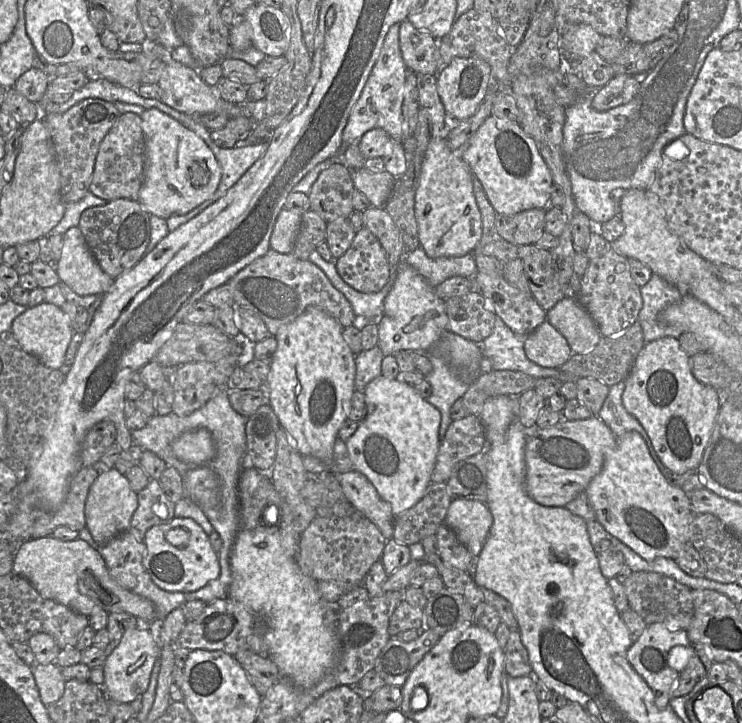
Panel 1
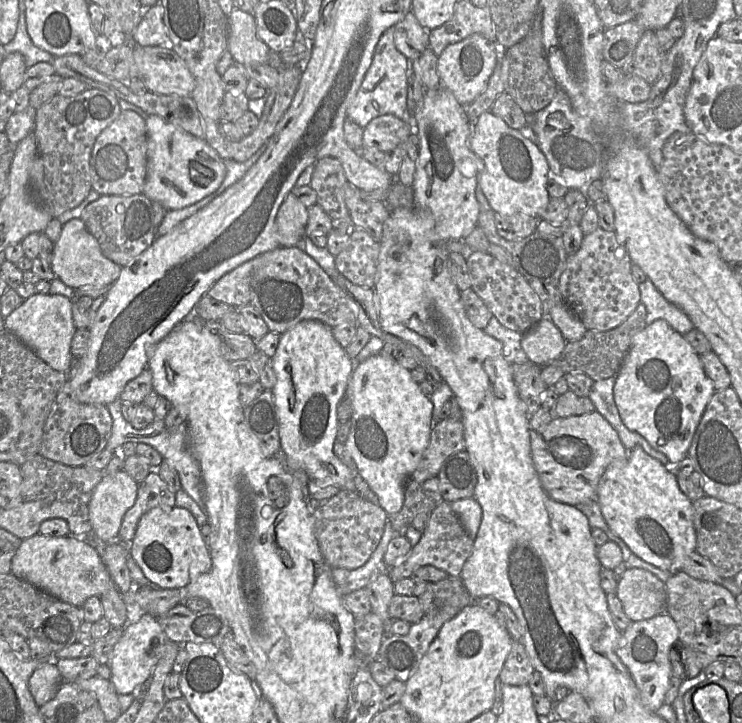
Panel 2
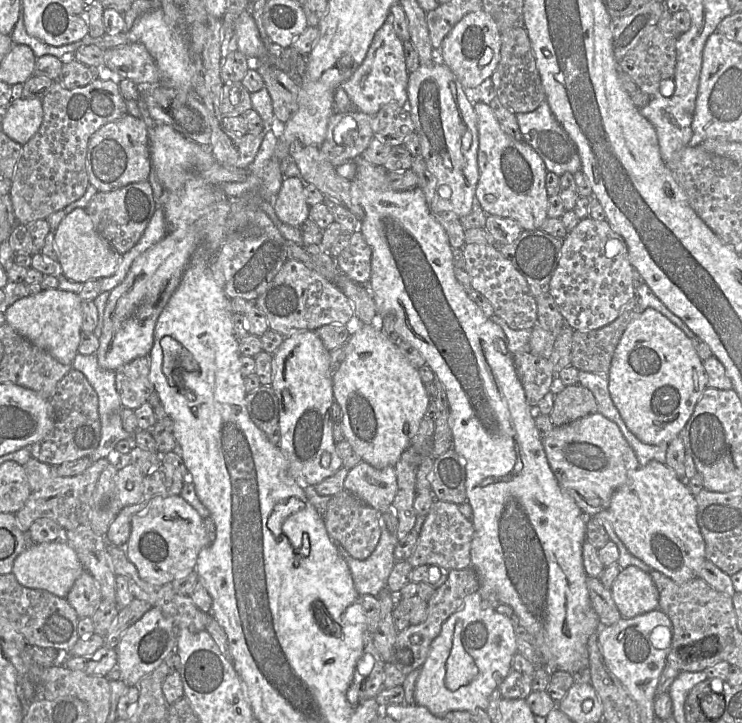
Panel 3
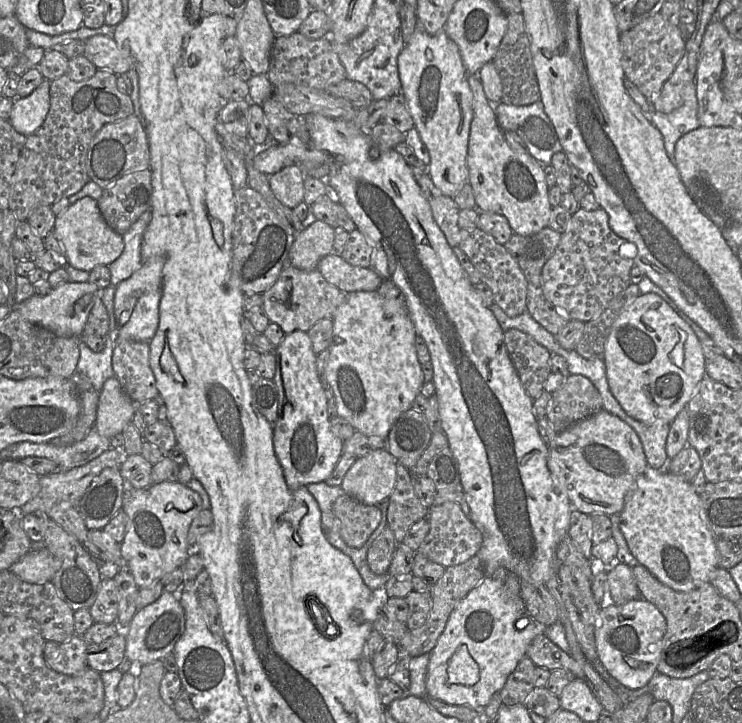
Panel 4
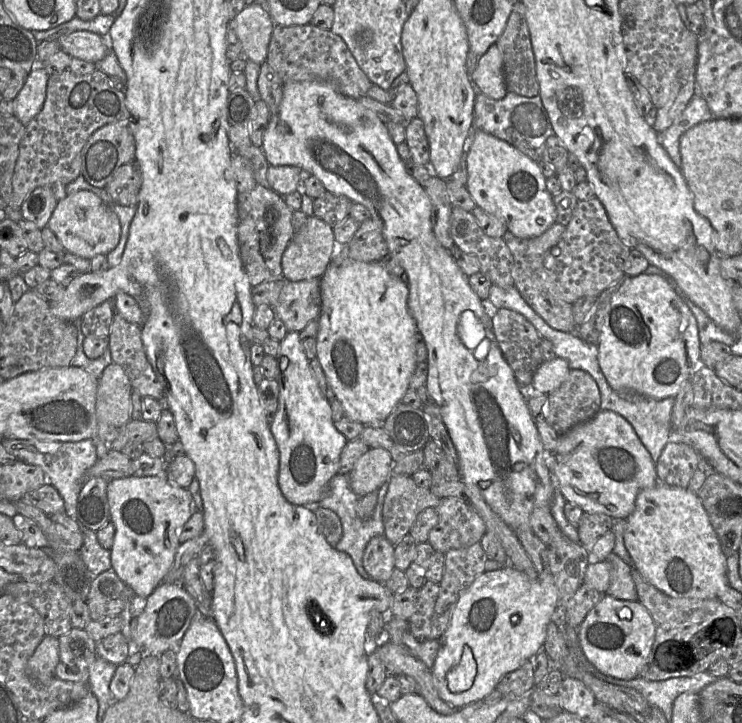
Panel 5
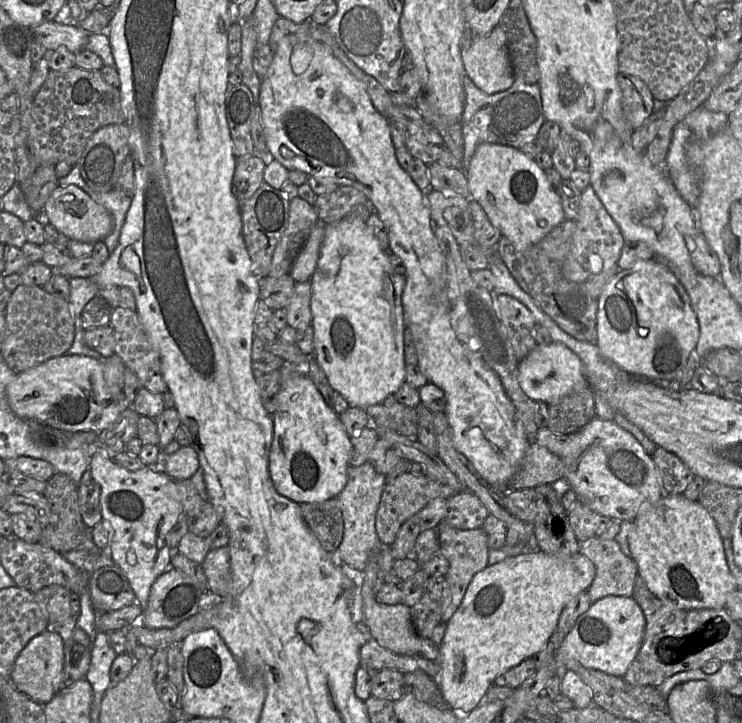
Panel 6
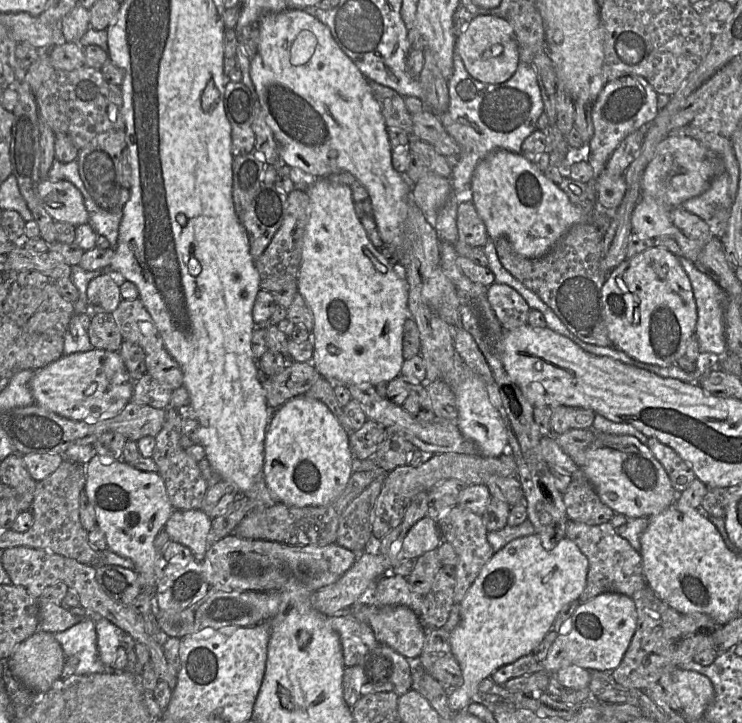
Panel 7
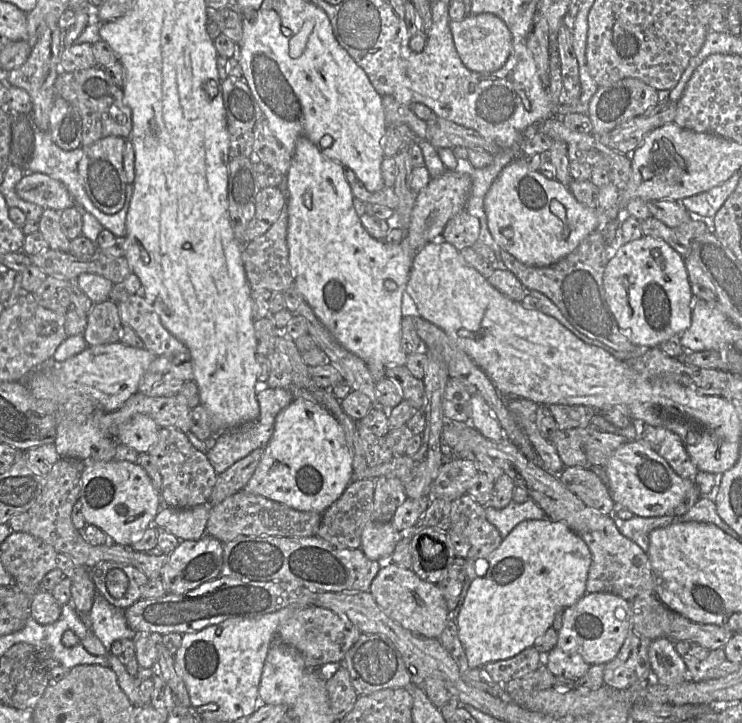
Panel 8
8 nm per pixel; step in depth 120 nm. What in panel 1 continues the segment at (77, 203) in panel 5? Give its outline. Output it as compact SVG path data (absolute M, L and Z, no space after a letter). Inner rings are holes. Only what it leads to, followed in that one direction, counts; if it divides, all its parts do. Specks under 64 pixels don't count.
M71 227L62 236L61 257L55 265L60 282L79 295L106 293L114 279L102 270L92 255L81 229Z

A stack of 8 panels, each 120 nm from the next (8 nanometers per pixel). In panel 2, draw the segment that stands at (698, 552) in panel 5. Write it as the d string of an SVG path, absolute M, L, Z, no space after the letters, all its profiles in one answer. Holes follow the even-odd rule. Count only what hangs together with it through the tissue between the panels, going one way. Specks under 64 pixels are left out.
M636 446L632 450L628 451L628 458L626 461L614 461L608 467L597 488L597 502L600 505L603 517L610 529L625 542L636 556L657 568L676 574L682 571L686 559L696 551L696 530L694 526L693 502L680 490L676 476L672 474L661 462L648 455L640 446Z

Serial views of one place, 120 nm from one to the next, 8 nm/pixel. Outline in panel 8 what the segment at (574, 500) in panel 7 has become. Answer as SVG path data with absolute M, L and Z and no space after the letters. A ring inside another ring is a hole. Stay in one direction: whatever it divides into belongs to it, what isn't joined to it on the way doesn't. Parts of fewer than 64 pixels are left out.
M565 467L560 474L563 484L587 506L603 515L609 515L615 502L607 485L590 468Z

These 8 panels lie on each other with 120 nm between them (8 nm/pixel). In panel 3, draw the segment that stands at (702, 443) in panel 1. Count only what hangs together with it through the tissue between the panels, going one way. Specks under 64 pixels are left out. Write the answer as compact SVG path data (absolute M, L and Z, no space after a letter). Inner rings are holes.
M646 308L628 325L615 349L608 375L611 399L625 424L640 441L651 445L669 443L681 434L708 387L703 360L692 340L653 308Z

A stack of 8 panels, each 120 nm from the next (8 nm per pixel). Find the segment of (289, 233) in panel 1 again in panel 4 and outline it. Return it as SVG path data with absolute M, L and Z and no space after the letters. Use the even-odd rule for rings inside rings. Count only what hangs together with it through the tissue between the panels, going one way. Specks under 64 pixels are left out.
M290 164L269 176L276 199L290 209L304 201L305 172L298 164Z

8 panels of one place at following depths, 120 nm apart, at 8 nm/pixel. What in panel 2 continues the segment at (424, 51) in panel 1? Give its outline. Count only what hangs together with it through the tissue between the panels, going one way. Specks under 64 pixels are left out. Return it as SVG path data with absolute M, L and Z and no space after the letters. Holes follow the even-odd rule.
M412 11L395 25L396 48L413 61L429 48L429 30L423 28Z

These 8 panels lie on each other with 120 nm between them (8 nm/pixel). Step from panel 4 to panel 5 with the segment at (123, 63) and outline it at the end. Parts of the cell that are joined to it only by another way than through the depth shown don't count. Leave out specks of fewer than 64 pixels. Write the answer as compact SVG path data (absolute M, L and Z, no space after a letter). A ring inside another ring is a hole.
M87 30L61 35L57 41L61 50L69 56L93 63L102 60L108 52L108 47L102 42L101 36Z

